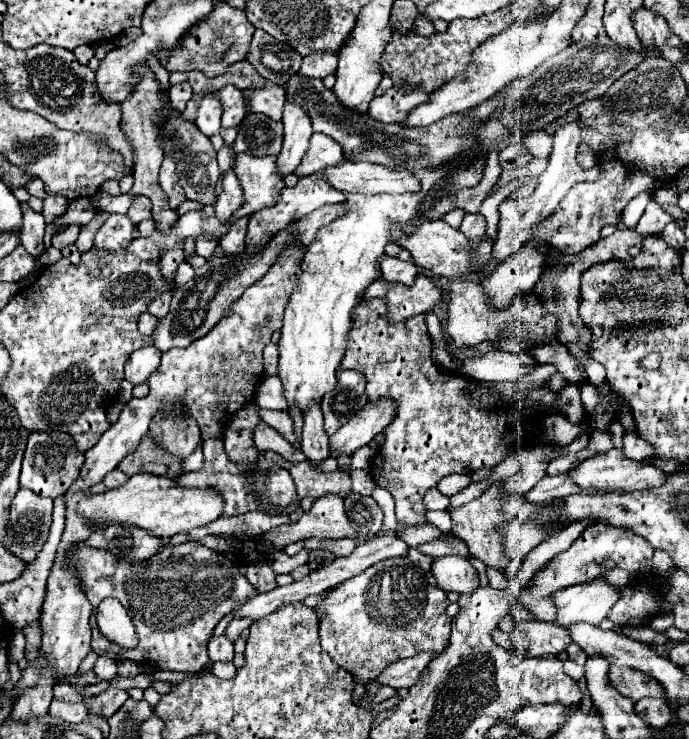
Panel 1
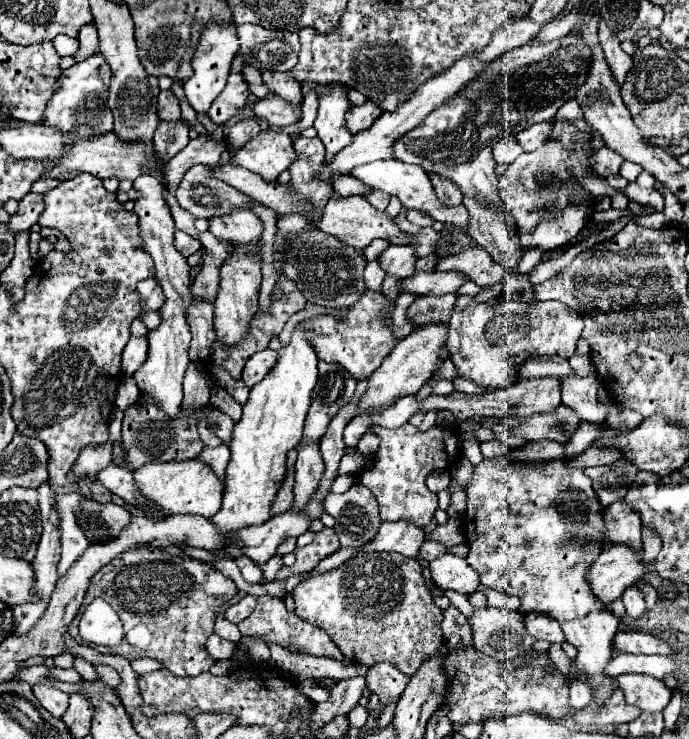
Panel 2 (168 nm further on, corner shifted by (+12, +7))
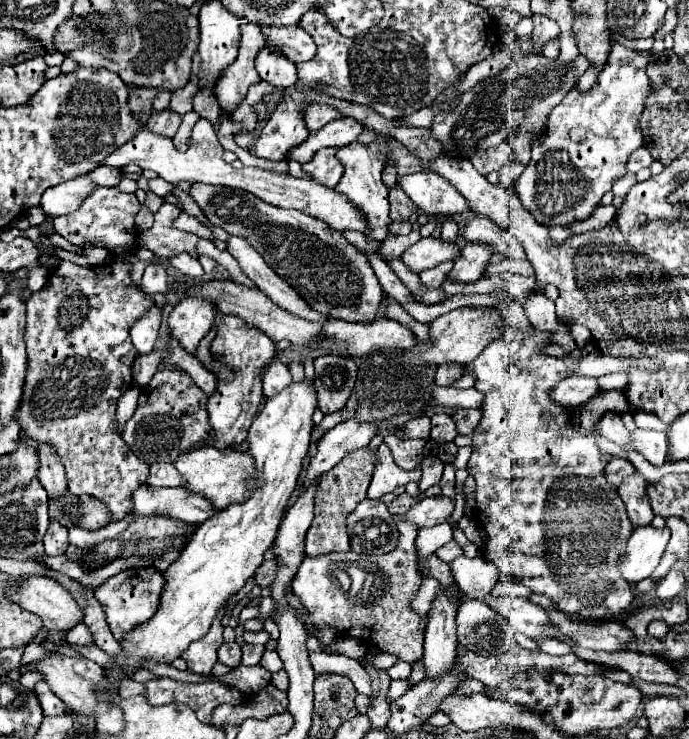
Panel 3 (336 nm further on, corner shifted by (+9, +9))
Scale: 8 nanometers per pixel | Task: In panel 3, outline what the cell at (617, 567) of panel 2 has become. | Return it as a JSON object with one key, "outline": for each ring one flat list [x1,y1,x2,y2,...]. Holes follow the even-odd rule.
{"outline":[[643,527,635,529,627,541,627,549,619,559,619,569,623,579,633,585,651,575,651,571,659,565,661,555,669,541,669,529,653,529]]}

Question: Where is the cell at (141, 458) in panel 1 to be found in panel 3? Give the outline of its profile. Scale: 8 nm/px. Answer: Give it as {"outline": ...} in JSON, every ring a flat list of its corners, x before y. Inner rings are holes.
{"outline":[[163,369,153,375,153,379,141,387,139,405,133,417,123,425,121,437,129,449,143,459,147,465,169,463,179,453,187,451,191,445,201,445,215,439,215,431,209,425,209,415,205,411,207,397,193,383,189,373,181,369]]}

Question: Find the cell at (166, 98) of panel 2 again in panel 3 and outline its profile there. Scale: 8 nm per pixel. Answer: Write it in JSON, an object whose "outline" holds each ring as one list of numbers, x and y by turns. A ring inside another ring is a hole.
{"outline":[[167,107,167,109,163,109,159,113,153,113,149,117,147,129,151,129,153,133,159,133,163,137,173,137,177,133,179,125,181,125,181,115]]}

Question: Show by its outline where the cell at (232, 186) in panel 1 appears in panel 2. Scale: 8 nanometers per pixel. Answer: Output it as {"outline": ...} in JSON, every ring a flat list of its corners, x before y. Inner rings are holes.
{"outline":[[244,209,210,219,210,233,220,241,230,243,232,247,250,247,260,243,262,229,262,221,252,211]]}

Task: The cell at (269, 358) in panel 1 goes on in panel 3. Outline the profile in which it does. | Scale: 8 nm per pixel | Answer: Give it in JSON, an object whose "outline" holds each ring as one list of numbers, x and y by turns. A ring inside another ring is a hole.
{"outline":[[273,359,267,365,265,375,263,375,263,393,265,393,265,397,271,397,271,395,279,393,283,387,287,387,289,379,291,379,291,373,289,373,287,365]]}

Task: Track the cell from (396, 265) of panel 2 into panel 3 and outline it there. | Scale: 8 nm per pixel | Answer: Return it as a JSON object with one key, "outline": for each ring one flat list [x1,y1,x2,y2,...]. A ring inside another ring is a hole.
{"outline":[[423,237,401,255,401,261,413,273,421,273,443,261,455,261,455,257,459,257,457,245,443,243,441,239,433,239,433,237]]}

